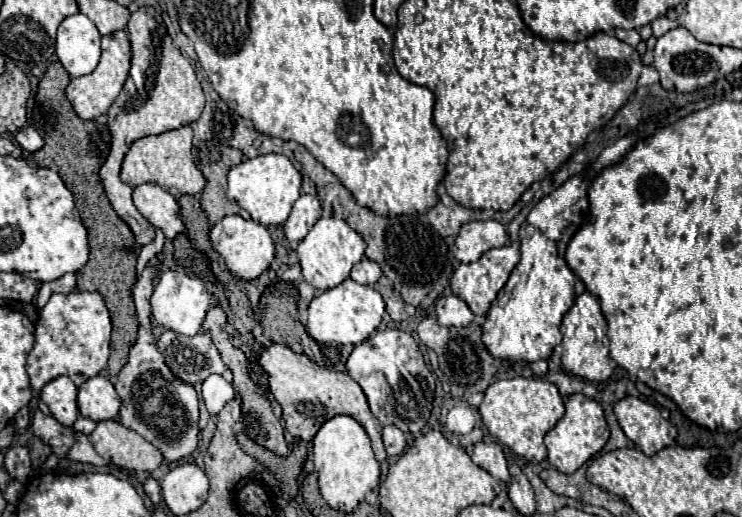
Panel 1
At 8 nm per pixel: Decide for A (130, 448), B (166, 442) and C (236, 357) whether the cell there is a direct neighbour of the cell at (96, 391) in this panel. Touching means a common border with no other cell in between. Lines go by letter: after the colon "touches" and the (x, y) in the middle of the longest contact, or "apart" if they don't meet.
A: touches (105, 419)
B: touches (118, 397)
C: apart

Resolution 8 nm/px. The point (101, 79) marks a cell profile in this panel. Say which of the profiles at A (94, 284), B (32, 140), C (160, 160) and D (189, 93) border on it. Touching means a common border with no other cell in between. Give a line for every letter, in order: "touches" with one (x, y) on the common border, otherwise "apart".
A: touches (71, 103)
B: apart
C: apart
D: touches (128, 72)

